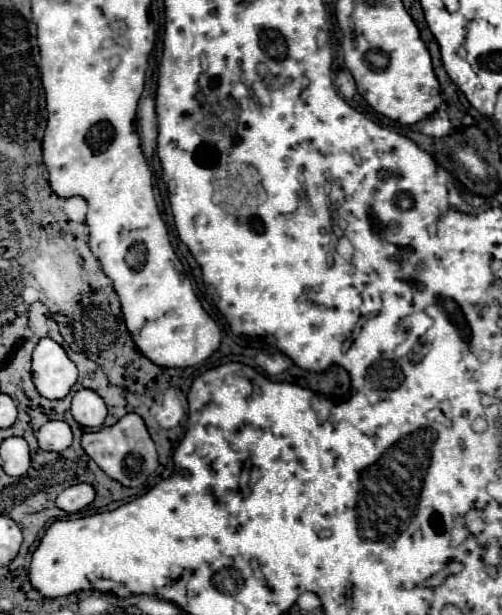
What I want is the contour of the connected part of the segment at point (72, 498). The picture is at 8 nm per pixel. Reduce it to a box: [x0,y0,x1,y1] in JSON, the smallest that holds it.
[56,483,96,513]

